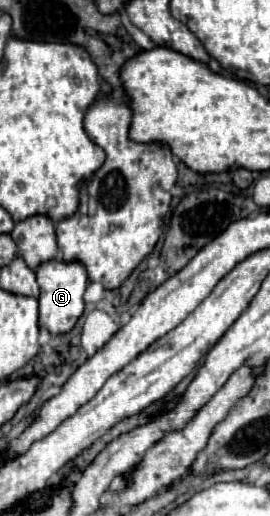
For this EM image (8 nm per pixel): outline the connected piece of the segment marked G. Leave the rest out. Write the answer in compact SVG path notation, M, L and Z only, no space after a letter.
M49 260L37 266L37 282L41 288L39 294L39 326L47 328L51 334L69 332L79 316L83 314L83 292L87 288L87 270L81 262L65 262L65 260Z

